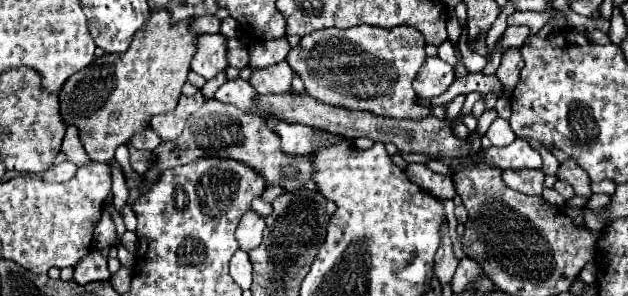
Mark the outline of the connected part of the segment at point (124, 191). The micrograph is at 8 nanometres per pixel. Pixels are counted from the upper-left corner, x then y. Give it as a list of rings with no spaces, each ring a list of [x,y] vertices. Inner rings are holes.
[[[116,161],[110,163],[112,169],[112,193],[114,193],[114,207],[120,213],[120,209],[126,205],[128,201],[128,187],[126,187],[125,178],[122,169]]]

